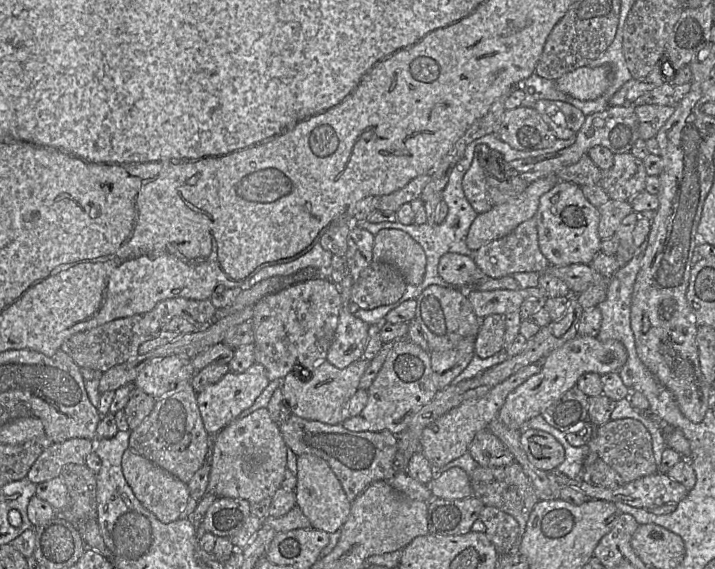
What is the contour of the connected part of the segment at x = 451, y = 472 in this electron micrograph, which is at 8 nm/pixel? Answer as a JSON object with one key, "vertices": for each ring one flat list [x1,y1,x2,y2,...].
{"vertices":[[453,467,432,479,429,487,433,497,443,499,465,499,471,497,470,475,460,467]]}

